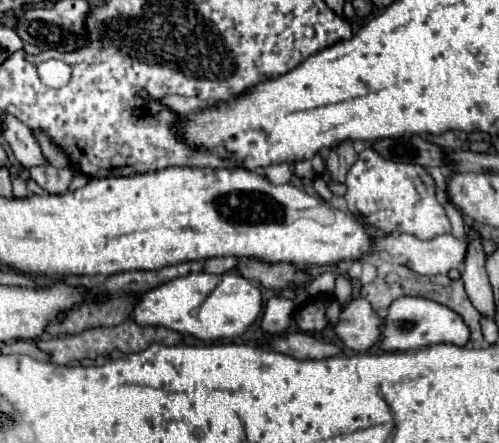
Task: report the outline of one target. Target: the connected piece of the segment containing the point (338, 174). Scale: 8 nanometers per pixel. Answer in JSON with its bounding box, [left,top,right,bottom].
[326,140,358,182]

